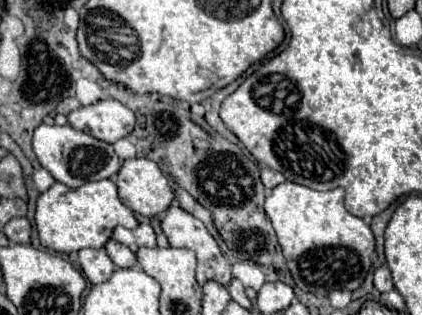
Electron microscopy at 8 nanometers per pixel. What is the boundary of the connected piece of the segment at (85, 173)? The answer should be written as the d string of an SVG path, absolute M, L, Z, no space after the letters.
M39 125L33 133L33 153L41 167L45 167L55 181L65 183L71 189L81 187L81 183L87 181L99 181L109 179L121 169L121 159L113 151L113 145L103 143L83 131L73 129L71 125Z

